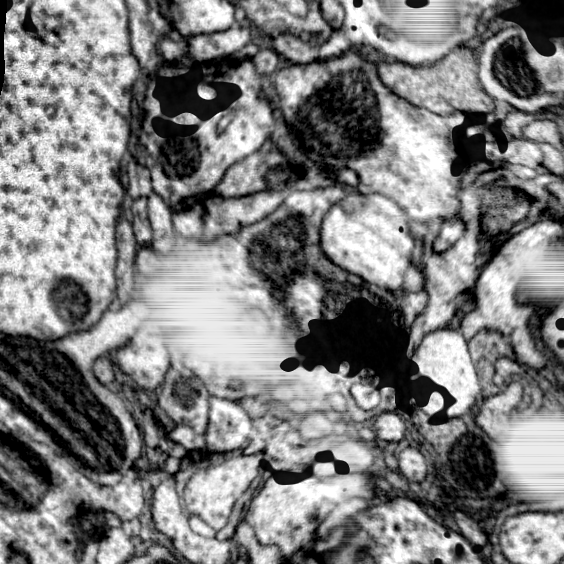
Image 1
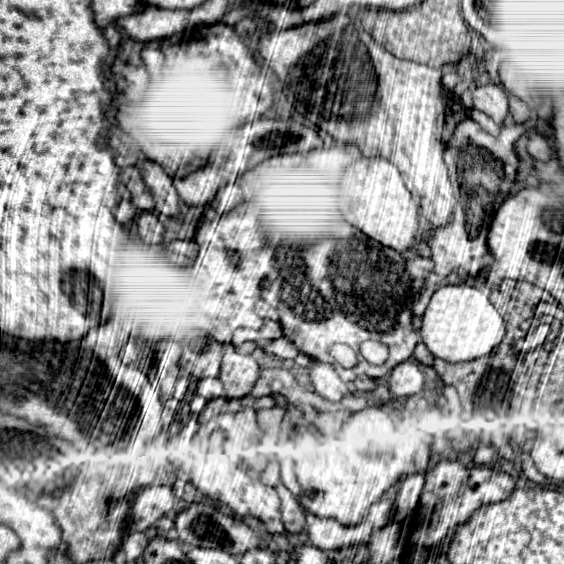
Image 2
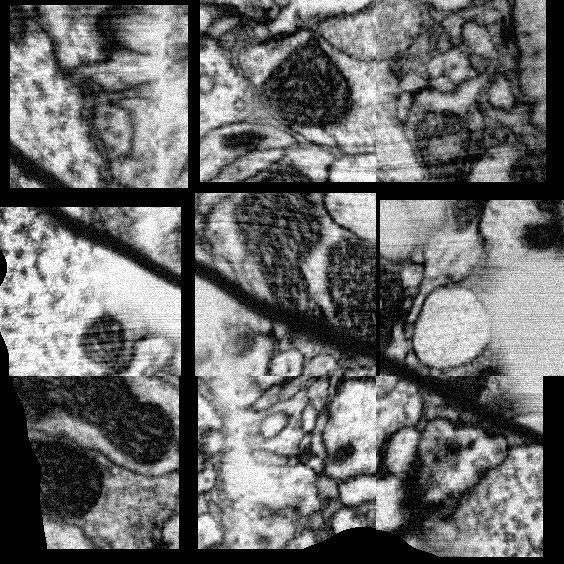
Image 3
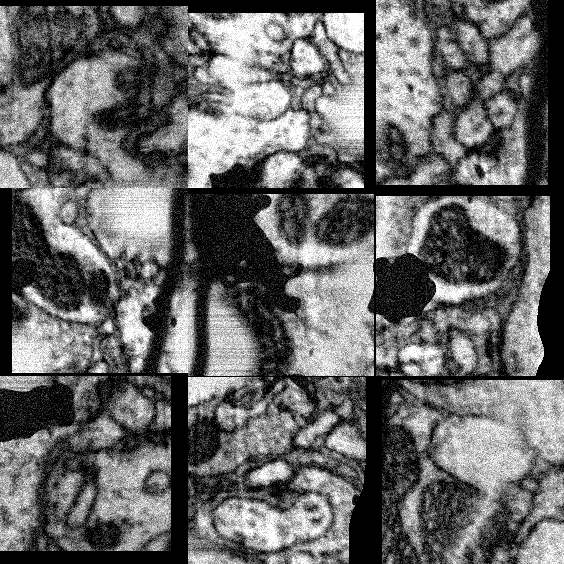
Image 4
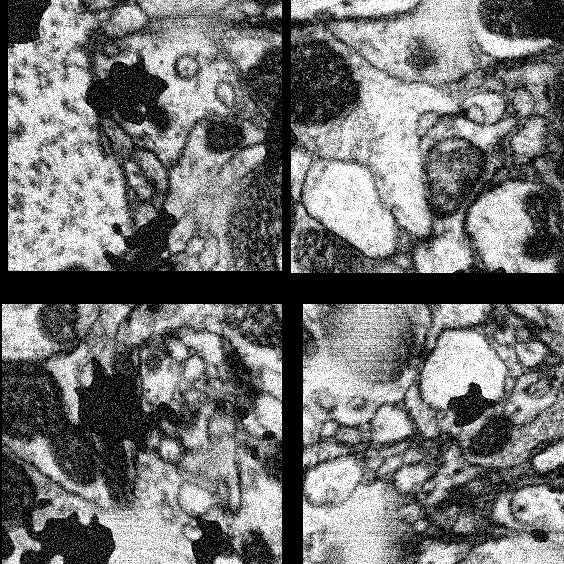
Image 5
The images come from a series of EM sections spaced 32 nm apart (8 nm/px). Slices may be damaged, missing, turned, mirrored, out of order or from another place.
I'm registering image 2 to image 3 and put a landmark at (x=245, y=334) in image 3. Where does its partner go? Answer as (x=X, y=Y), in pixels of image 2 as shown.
(x=205, y=337)

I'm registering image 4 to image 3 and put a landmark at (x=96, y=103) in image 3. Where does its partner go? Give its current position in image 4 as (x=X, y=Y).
(x=58, y=461)

